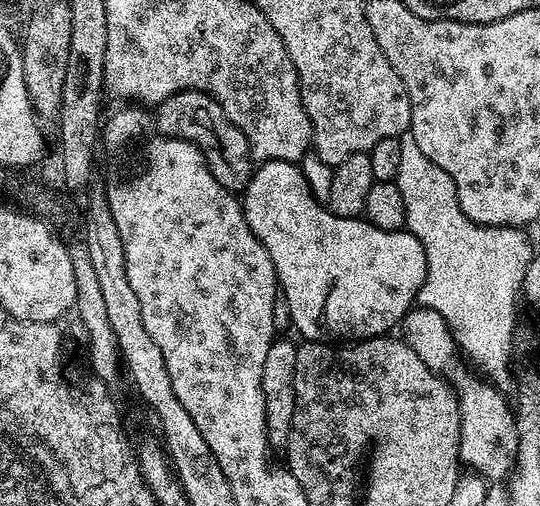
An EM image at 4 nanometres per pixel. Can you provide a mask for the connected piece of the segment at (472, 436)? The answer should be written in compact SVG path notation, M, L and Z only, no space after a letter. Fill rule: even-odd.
M411 309L404 319L404 327L410 335L410 347L420 356L434 374L446 379L458 397L460 408L460 452L461 465L477 472L487 483L505 483L510 477L510 471L516 465L518 451L518 433L516 420L511 403L494 384L485 377L479 376L464 361L458 349L458 342L452 336L444 316L440 312L429 312L421 309Z

